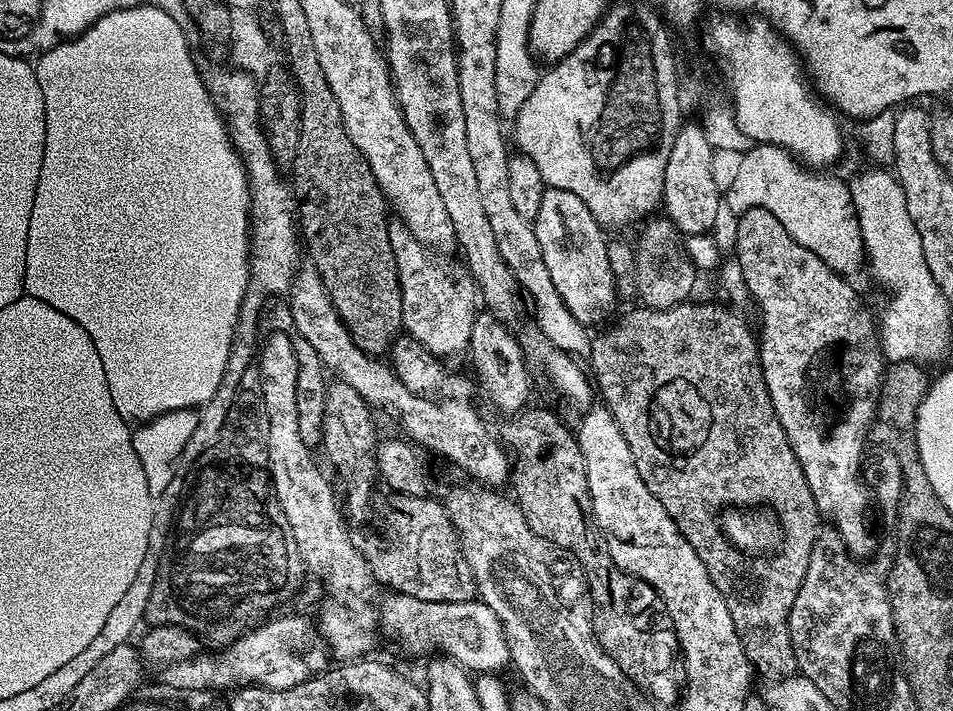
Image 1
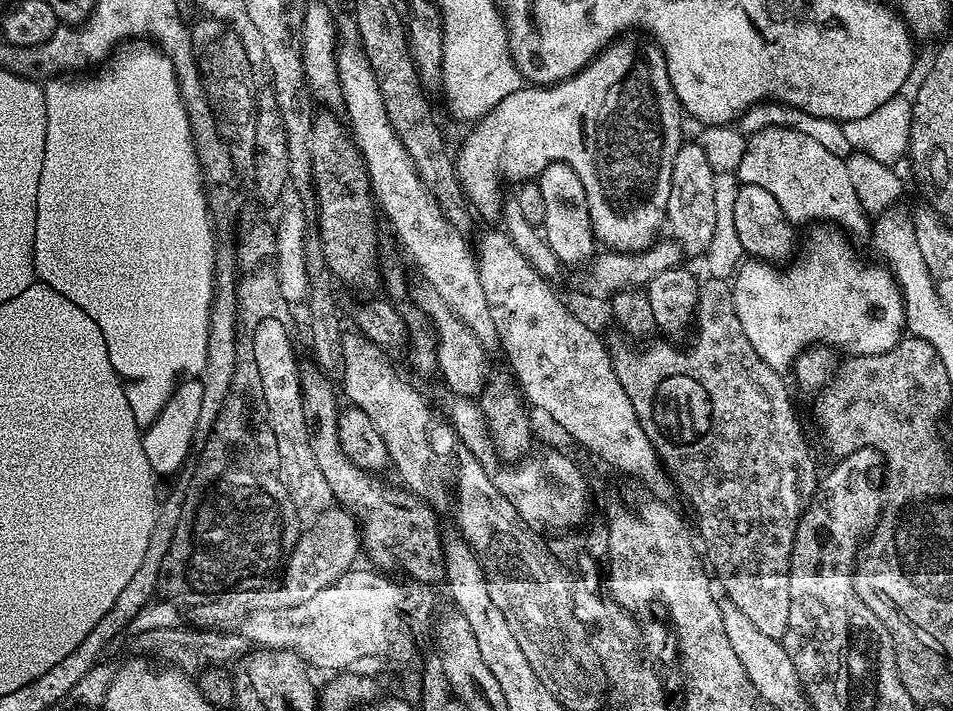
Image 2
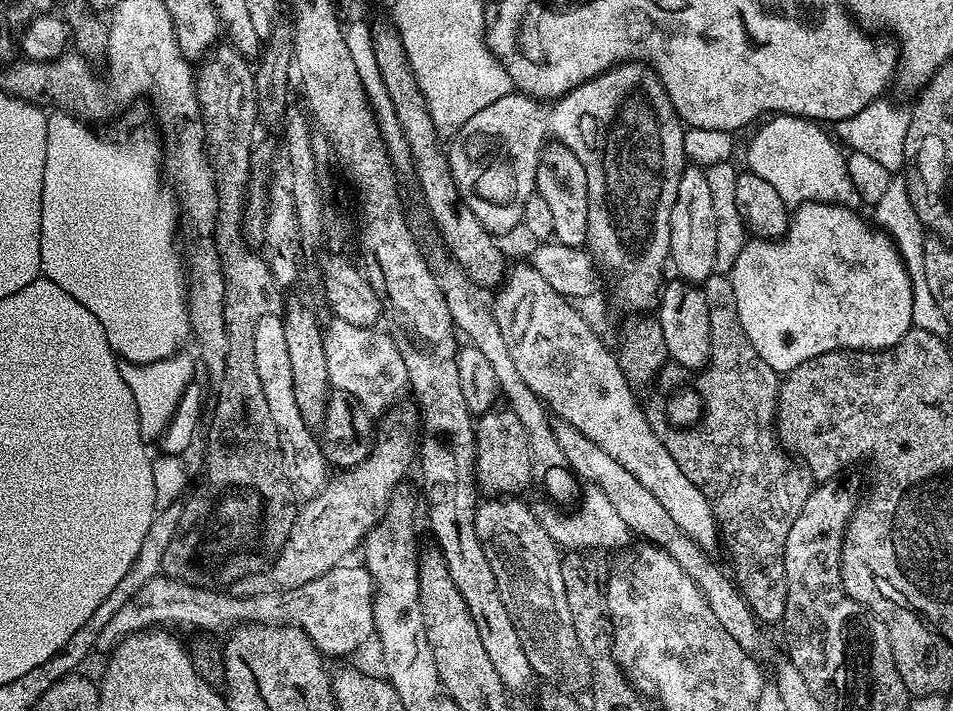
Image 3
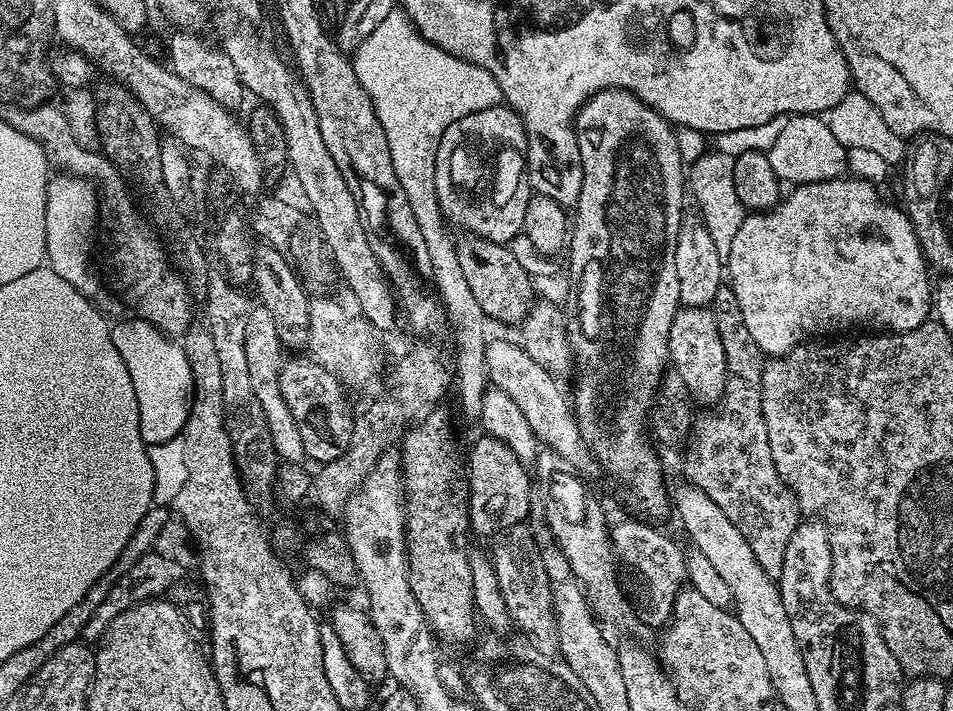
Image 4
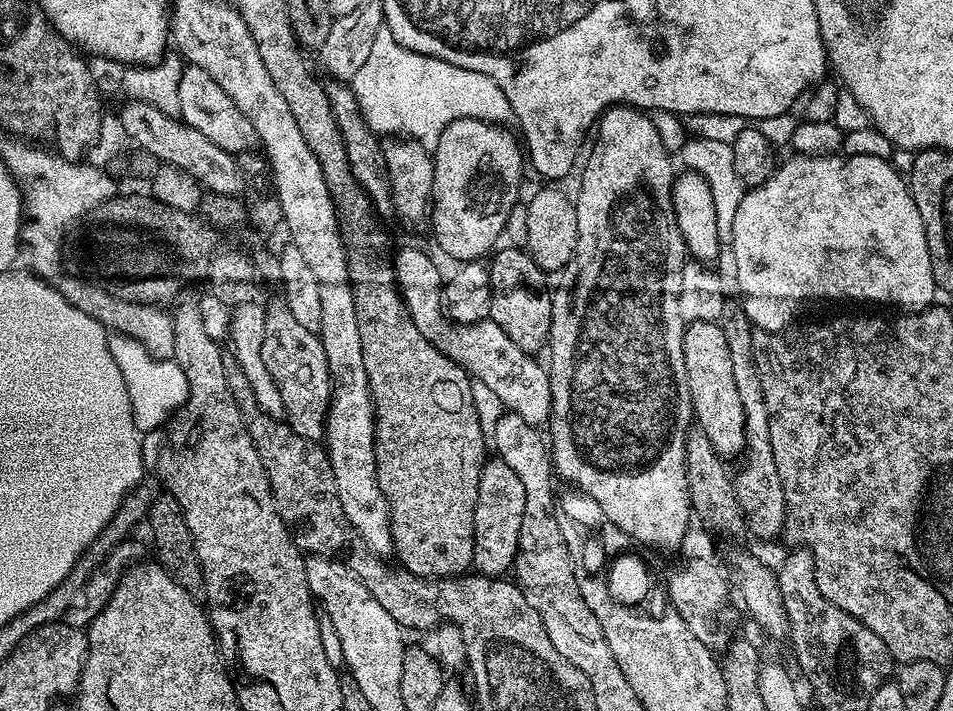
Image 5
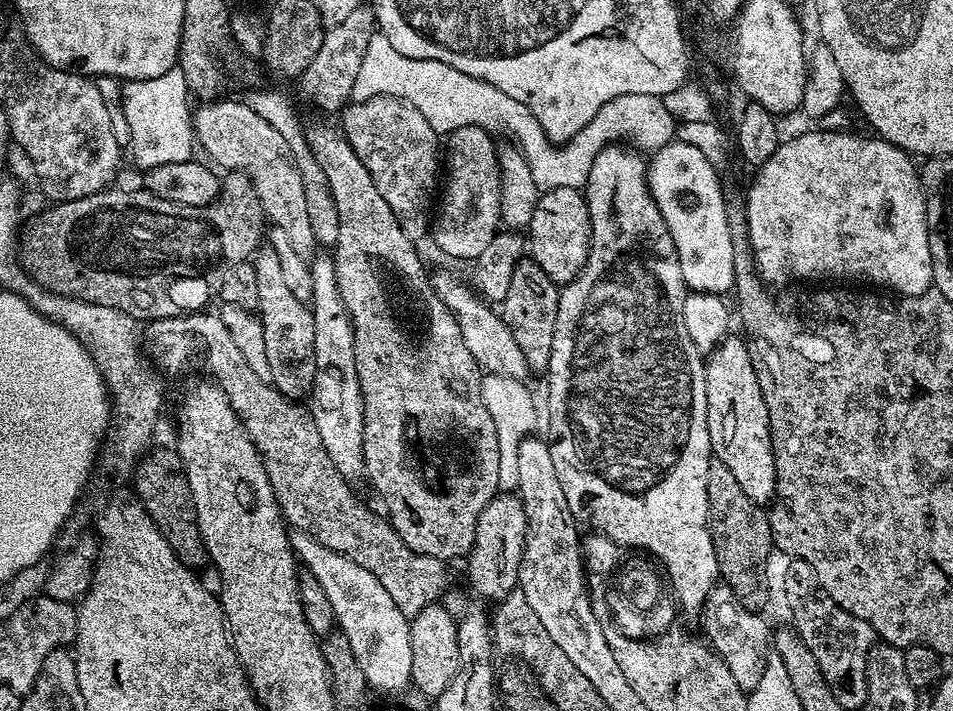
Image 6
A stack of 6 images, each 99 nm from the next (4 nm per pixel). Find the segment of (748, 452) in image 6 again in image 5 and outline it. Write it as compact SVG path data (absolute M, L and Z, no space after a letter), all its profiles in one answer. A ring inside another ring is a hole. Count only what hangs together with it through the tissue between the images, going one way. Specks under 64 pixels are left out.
M694 320L684 330L686 378L692 395L692 415L699 431L710 438L710 446L721 457L739 457L745 451L744 407L738 396L738 382L734 382L734 362L730 362L730 346L719 323Z

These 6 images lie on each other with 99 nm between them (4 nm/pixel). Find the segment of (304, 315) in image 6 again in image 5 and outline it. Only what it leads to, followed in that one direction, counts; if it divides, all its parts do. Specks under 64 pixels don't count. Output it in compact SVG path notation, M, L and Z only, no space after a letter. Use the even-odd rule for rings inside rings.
M287 303L267 305L262 359L266 361L266 370L270 370L270 378L274 378L274 386L278 386L278 394L282 394L287 427L307 440L323 441L328 427L328 403L332 401L326 350L319 335L306 330L306 326L290 314Z

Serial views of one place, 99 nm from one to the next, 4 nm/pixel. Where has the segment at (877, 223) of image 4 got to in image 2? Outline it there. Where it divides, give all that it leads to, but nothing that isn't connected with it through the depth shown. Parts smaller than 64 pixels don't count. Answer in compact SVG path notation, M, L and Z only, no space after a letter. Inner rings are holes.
M816 248L808 260L791 264L787 265L786 272L778 272L779 269L762 262L744 262L731 281L738 322L742 322L742 330L758 358L774 371L787 373L796 357L811 346L833 346L848 356L873 356L886 354L886 350L893 348L905 335L904 299L887 267L871 268L864 264L860 268L855 256L844 248Z

